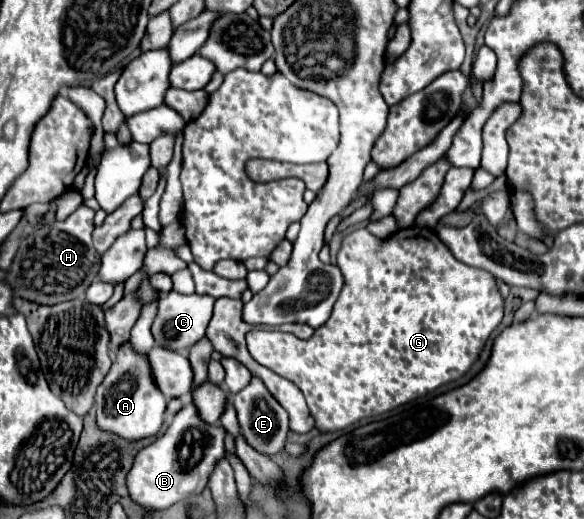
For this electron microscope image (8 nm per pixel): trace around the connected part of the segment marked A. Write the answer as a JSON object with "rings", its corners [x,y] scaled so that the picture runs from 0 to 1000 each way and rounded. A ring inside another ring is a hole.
{"rings":[[[214,659],[214,667],[207,667],[207,674],[197,678],[197,701],[166,748],[163,771],[170,825],[180,832],[193,832],[214,848],[241,848],[252,840],[265,840],[279,817],[279,794],[286,782],[286,771],[276,759],[276,751],[262,744],[248,682],[228,674],[224,659]]]}

